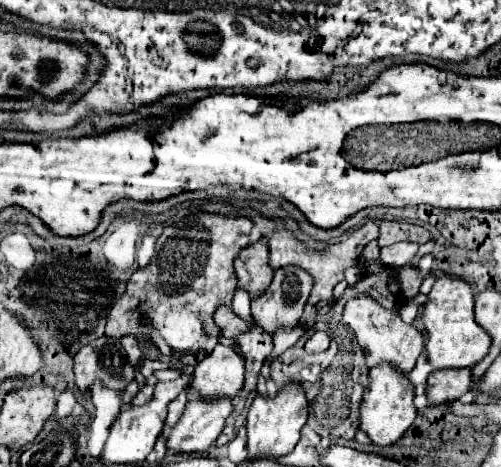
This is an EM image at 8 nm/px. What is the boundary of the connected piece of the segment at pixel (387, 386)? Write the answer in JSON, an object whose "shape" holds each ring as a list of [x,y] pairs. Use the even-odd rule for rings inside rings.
{"shape":[[[378,364],[370,370],[370,386],[364,394],[360,406],[360,428],[370,436],[370,440],[378,446],[394,444],[414,422],[416,406],[414,406],[414,386],[404,372],[400,372],[392,364]]]}

